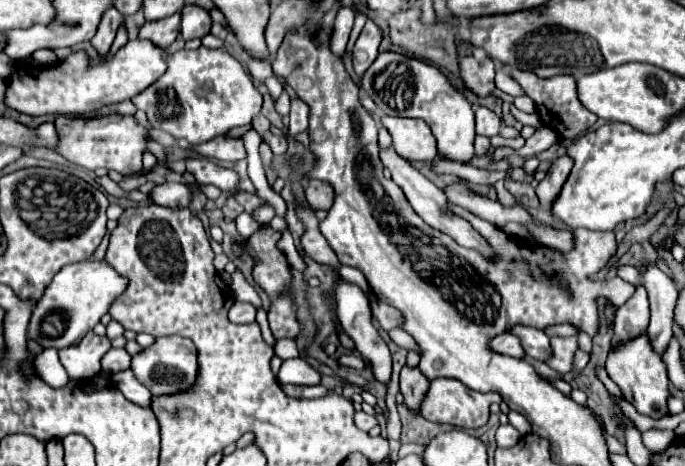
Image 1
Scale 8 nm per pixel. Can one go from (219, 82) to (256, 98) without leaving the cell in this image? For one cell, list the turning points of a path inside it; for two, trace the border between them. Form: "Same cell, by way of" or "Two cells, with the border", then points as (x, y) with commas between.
Same cell, by way of (238, 104)

